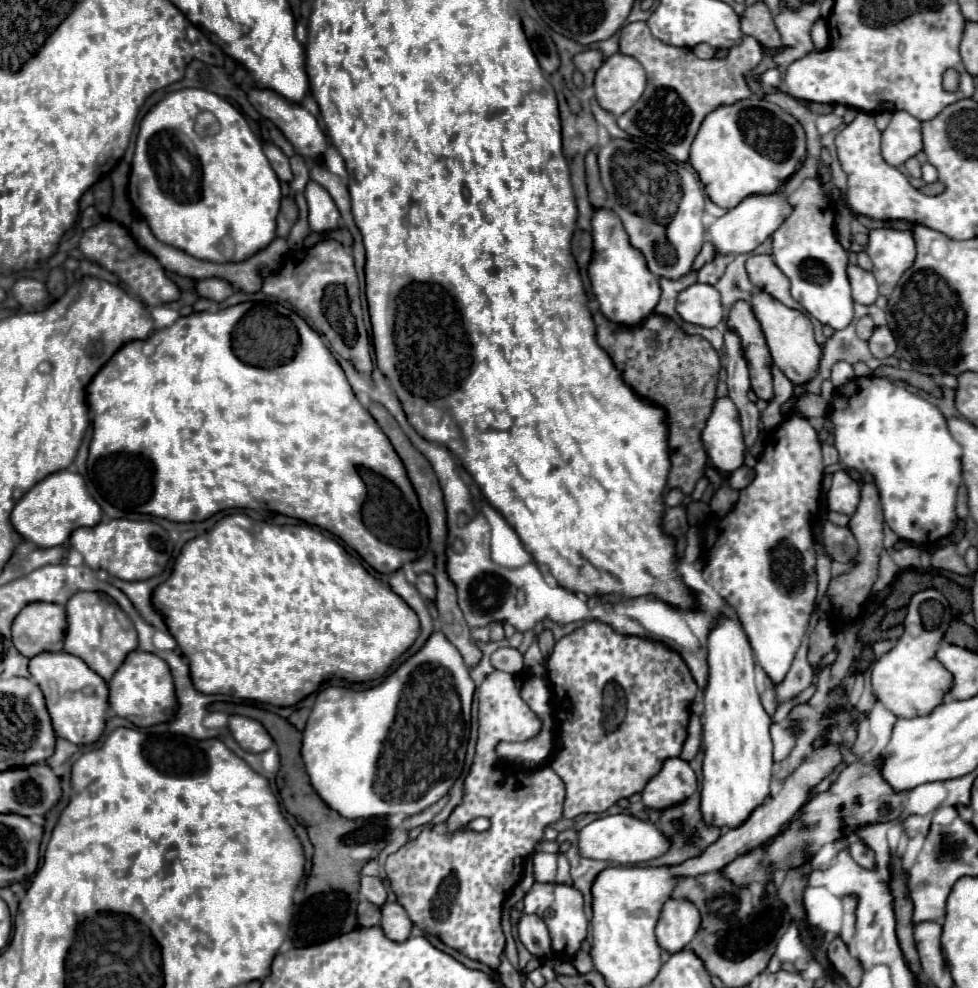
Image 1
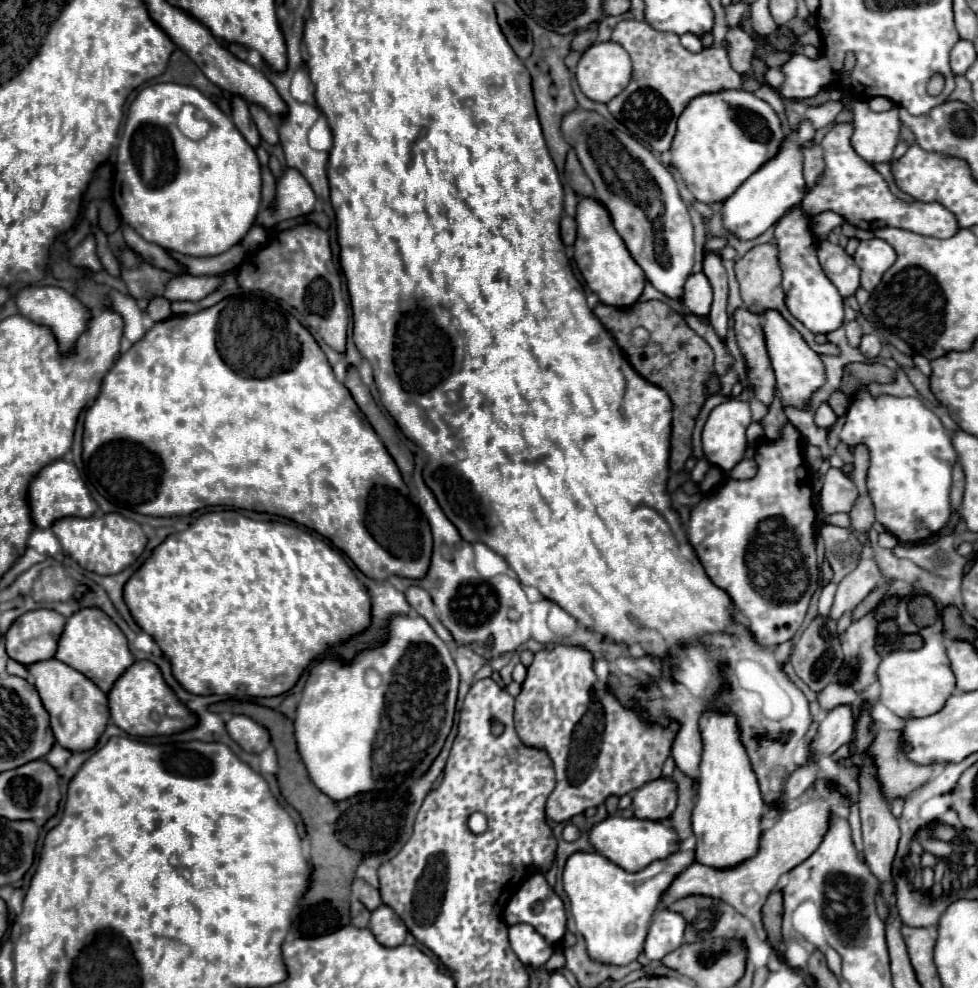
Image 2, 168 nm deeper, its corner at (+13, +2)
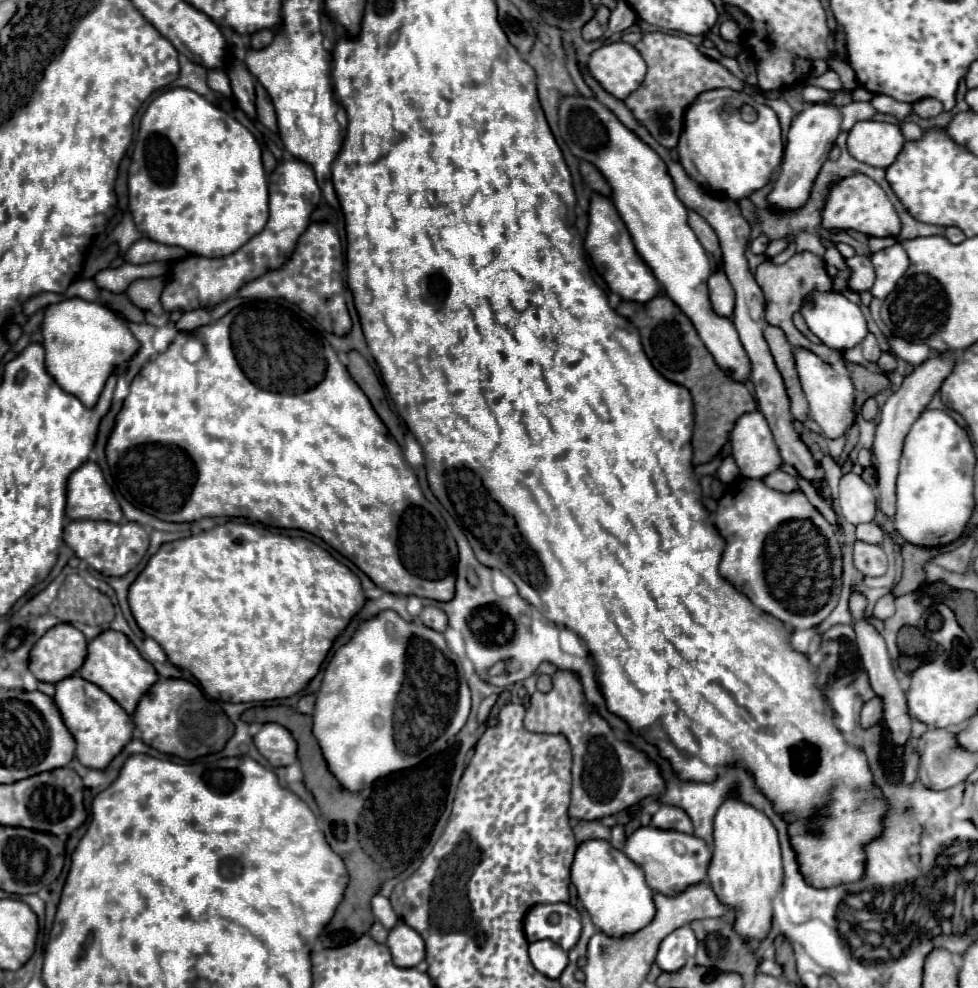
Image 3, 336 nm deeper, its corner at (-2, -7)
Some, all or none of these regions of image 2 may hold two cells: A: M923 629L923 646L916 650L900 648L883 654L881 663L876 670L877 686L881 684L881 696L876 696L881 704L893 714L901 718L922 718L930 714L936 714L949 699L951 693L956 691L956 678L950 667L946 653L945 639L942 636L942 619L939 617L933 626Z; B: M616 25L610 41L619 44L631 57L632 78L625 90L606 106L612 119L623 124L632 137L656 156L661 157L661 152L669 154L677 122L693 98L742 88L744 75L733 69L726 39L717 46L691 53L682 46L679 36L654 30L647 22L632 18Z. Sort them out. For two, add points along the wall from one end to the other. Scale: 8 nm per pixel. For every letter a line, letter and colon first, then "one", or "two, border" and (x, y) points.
A: one
B: one

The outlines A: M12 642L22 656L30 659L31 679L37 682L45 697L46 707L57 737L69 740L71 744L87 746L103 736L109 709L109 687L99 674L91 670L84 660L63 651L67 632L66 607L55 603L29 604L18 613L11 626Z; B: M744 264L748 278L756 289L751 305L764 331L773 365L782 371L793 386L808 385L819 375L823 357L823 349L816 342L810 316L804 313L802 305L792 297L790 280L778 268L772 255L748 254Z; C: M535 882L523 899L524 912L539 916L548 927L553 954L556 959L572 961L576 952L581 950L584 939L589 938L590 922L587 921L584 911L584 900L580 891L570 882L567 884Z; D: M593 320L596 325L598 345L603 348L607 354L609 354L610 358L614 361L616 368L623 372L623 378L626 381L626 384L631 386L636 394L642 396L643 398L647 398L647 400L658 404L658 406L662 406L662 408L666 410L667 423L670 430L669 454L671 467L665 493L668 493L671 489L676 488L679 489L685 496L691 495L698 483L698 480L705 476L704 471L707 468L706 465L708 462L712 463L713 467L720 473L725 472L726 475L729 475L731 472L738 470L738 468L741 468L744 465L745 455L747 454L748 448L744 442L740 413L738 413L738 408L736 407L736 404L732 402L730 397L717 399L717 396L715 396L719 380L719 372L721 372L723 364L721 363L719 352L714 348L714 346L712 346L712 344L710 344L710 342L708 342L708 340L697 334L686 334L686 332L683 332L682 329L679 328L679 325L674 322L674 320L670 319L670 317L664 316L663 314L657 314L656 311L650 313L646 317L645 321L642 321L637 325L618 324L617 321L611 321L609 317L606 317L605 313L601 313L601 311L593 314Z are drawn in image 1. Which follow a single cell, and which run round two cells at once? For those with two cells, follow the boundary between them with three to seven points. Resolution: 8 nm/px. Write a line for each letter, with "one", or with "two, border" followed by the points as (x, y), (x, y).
A: two, border (62, 651), (44, 651), (30, 659)
B: two, border (756, 291), (763, 290), (788, 307), (803, 311)
C: one
D: two, border (716, 398), (700, 434), (703, 448), (709, 461)

